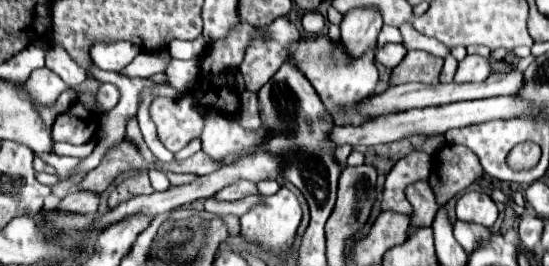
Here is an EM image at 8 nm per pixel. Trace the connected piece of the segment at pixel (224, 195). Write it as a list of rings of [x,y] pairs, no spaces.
[[[240,179],[240,181],[234,181],[228,187],[220,189],[216,193],[216,197],[220,201],[236,201],[236,199],[242,199],[242,197],[248,197],[248,195],[256,195],[256,193],[258,193],[258,189],[256,189],[256,183],[254,181]]]

